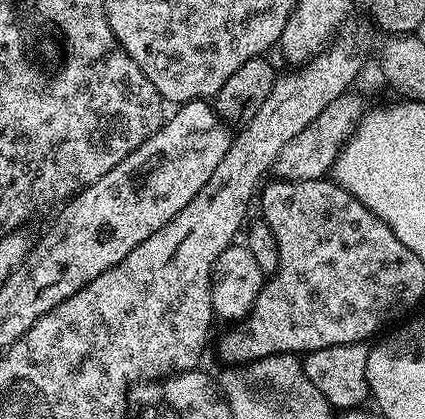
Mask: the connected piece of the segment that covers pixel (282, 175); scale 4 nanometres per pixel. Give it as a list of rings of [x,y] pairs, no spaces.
[[[355,91],[341,93],[328,107],[324,107],[322,114],[315,121],[306,125],[291,141],[280,147],[280,155],[276,155],[272,173],[279,181],[316,181],[325,178],[333,170],[334,161],[338,158],[338,152],[350,139],[351,133],[358,128],[358,122],[362,120],[367,112],[368,106],[362,102],[362,97]]]

